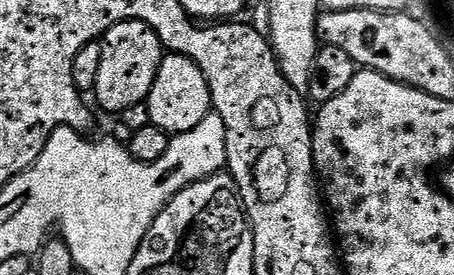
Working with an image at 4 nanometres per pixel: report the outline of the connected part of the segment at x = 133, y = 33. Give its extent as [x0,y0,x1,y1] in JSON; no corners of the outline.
[94,19,166,113]

